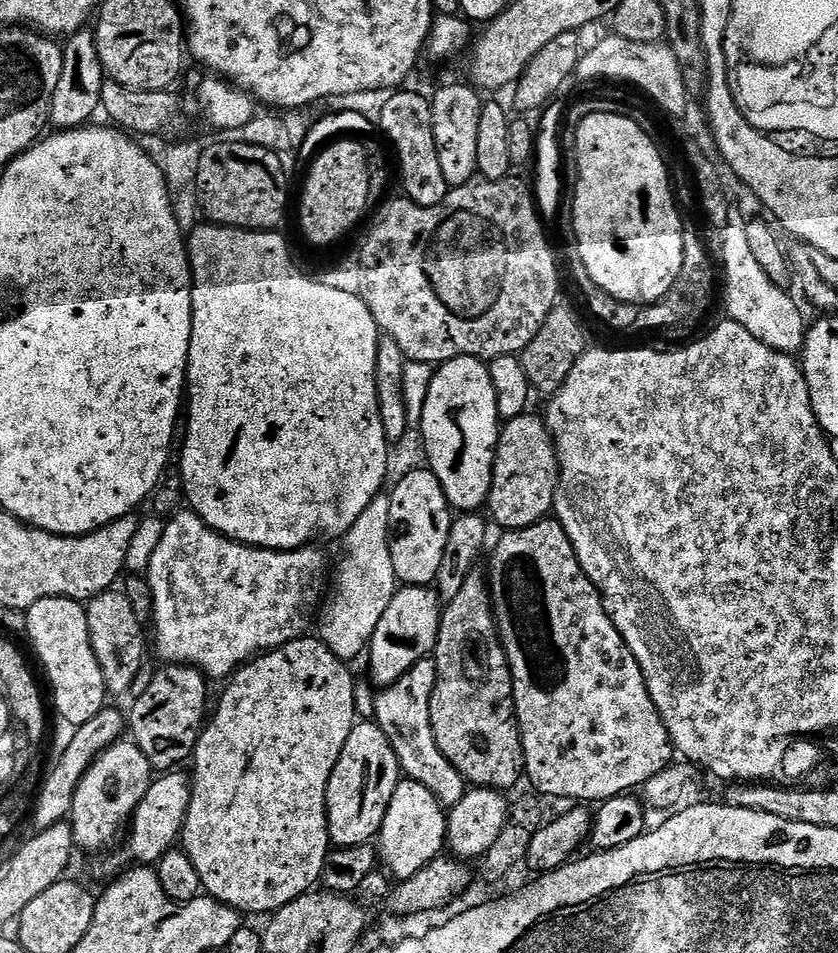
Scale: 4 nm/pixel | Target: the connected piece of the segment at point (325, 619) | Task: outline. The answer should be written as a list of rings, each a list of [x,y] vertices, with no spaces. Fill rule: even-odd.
[[[381,494],[362,510],[358,522],[343,537],[344,557],[336,568],[336,577],[331,577],[322,611],[318,616],[319,639],[339,660],[352,659],[369,647],[375,627],[390,606],[398,591],[394,574],[394,562],[390,558],[388,545],[388,523],[390,522],[390,499]]]

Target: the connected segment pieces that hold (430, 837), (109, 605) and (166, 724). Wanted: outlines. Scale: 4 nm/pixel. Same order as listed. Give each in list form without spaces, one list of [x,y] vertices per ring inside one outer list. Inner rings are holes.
[[[407,778],[401,779],[394,790],[394,798],[390,798],[390,806],[384,815],[384,821],[378,835],[378,860],[381,865],[388,867],[388,872],[396,876],[397,881],[409,880],[422,866],[426,866],[431,860],[437,859],[445,851],[447,841],[448,815],[444,805],[438,798],[422,785],[422,783]]]
[[[109,589],[93,596],[87,603],[87,626],[91,645],[102,668],[109,695],[124,694],[132,686],[142,668],[144,644],[140,620],[131,600],[117,589]]]
[[[165,663],[152,676],[144,693],[132,704],[130,714],[131,739],[150,758],[156,756],[191,757],[200,740],[206,723],[208,708],[208,684],[203,672],[191,664]],[[208,708],[208,709],[207,709]],[[204,711],[205,716],[204,716]]]

